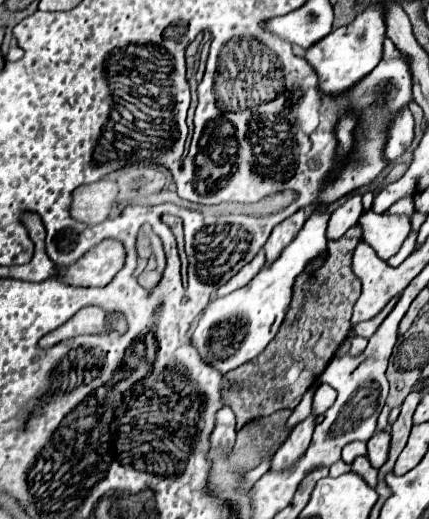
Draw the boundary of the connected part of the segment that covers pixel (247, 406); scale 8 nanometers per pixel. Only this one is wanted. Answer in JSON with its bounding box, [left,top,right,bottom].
[223,225,361,429]

